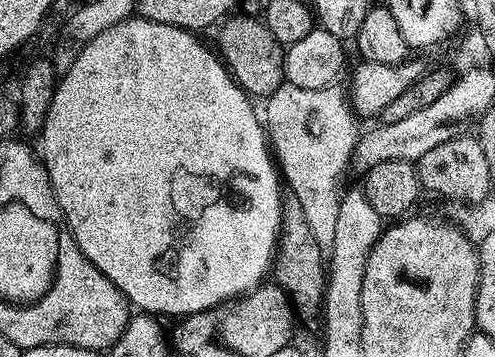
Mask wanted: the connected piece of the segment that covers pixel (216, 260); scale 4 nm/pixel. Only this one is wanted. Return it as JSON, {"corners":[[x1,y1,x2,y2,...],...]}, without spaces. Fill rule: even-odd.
{"corners":[[131,17,124,20,120,24,112,25,110,29,100,33,98,37,94,37,78,57,73,62,71,68,66,74,63,74,58,80,58,88,52,97,52,105,48,109,48,117,44,121,40,132,40,140,42,139,42,151,40,150,40,162,45,167,48,177,50,178,50,188,54,190,56,201,62,210,61,218,64,220,65,226,70,228,70,235,76,241,76,245,84,253,84,257,88,257,88,261,92,261,92,265,96,265,96,269,100,269,100,273,104,273,104,277,108,277,108,281,112,281,112,285,116,285,116,289,120,289,120,293,126,299,127,304,133,305,142,313,149,313,155,317,163,317,162,315,174,315,173,317,185,317,192,313,200,313,207,311,219,304,237,300,239,297,245,297,254,292,264,283,264,280,271,274,272,264,276,259,276,248,279,246,279,235,282,232,282,204,284,200,284,187,280,182,280,172,276,166,275,160,272,158,272,148,268,142,266,128,263,120,254,112,251,96,239,87,238,82,230,75,226,69,226,64,213,50,210,51,201,43,199,36,192,31,185,31,179,27,172,25,160,25,151,19,141,17]]}

